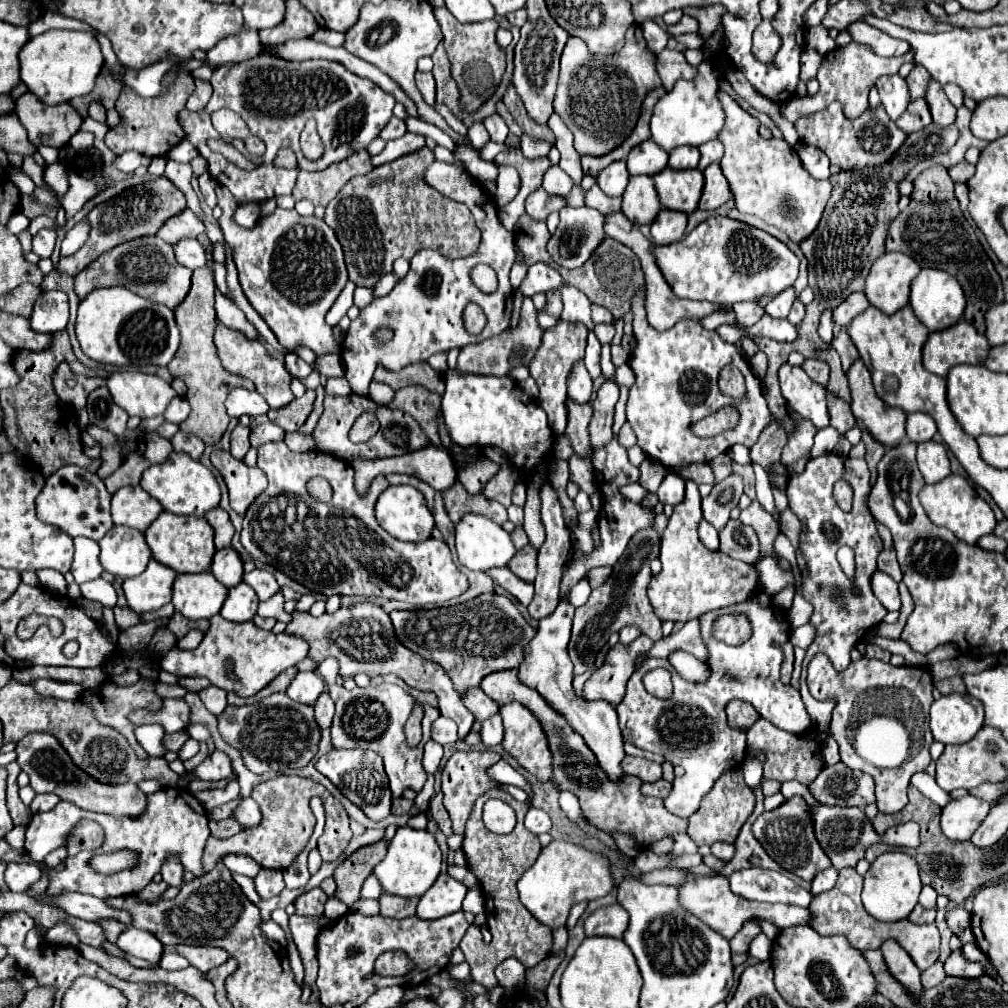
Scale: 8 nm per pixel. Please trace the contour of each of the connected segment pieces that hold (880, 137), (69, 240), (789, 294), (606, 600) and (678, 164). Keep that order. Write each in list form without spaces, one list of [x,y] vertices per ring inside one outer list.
[[[838,101],[808,117],[800,117],[796,121],[796,131],[800,135],[800,143],[822,149],[828,155],[830,163],[840,167],[842,171],[860,171],[870,165],[880,167],[888,163],[908,137],[896,127],[896,123],[888,117],[882,105],[878,109],[864,111],[858,119],[846,119],[842,115],[842,103]]]
[[[86,218],[68,231],[61,244],[61,256],[72,255],[78,251],[87,241],[89,231],[90,224]]]
[[[790,287],[766,303],[766,313],[770,317],[788,317],[794,299],[796,299],[796,295],[794,295],[794,289]]]
[[[654,527],[640,529],[632,537],[632,543],[628,543],[624,557],[618,559],[616,567],[612,567],[612,575],[608,577],[608,583],[592,589],[588,603],[576,609],[572,639],[568,645],[570,659],[574,663],[574,675],[580,675],[580,673],[592,669],[596,653],[604,647],[604,643],[610,639],[610,635],[620,631],[620,627],[624,627],[628,623],[640,627],[640,631],[654,641],[662,639],[662,621],[656,617],[656,613],[646,597],[646,587],[652,579],[650,563],[654,559],[658,559],[658,555],[660,555],[660,542],[661,537]]]
[[[676,147],[670,151],[670,167],[672,169],[696,169],[700,161],[700,151],[696,147]]]

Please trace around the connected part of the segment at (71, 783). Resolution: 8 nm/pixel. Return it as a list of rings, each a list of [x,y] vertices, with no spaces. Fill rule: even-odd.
[[[30,733],[24,739],[18,741],[16,747],[18,753],[18,763],[22,767],[22,771],[26,771],[30,775],[30,787],[36,793],[54,793],[60,799],[72,801],[74,805],[86,809],[86,811],[94,811],[94,813],[108,813],[108,815],[126,815],[126,817],[138,817],[146,811],[146,793],[142,793],[138,789],[138,785],[134,783],[124,783],[118,787],[108,787],[102,783],[96,783],[92,777],[84,775],[84,771],[80,771],[70,755],[64,751],[64,747],[48,733]]]

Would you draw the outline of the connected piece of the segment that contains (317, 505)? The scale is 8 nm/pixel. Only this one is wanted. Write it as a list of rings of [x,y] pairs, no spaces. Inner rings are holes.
[[[284,441],[264,443],[262,447],[258,447],[258,467],[266,471],[268,487],[248,507],[242,523],[242,545],[252,555],[252,559],[272,565],[274,569],[298,581],[312,593],[318,591],[324,597],[332,597],[334,593],[340,597],[342,595],[384,597],[384,599],[396,599],[396,601],[414,603],[419,607],[427,607],[442,605],[448,599],[454,599],[468,589],[468,577],[458,571],[458,567],[452,561],[452,553],[444,541],[430,537],[422,543],[404,543],[394,539],[378,525],[374,517],[374,505],[378,495],[388,487],[384,475],[378,475],[370,491],[364,497],[360,497],[358,491],[354,489],[352,483],[354,473],[348,461],[326,455],[324,451],[294,453],[286,447]],[[314,477],[324,477],[330,483],[332,499],[328,503],[308,499],[306,483]],[[332,547],[336,549],[342,565],[332,565]]]

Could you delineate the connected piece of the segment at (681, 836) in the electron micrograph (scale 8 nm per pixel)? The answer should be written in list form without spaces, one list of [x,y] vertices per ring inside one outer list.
[[[672,833],[670,837],[672,837],[672,841],[674,841],[674,847],[672,847],[670,854],[693,854],[698,851],[698,846],[686,833]]]

